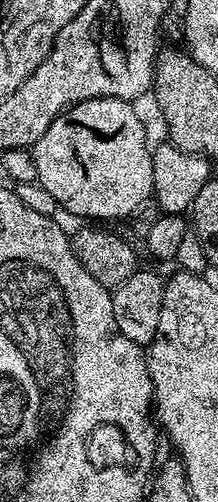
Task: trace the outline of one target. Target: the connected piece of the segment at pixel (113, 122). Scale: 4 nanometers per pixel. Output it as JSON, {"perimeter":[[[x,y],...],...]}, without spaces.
{"perimeter":[[[94,98],[93,100],[83,100],[78,102],[72,108],[65,108],[64,113],[54,118],[54,122],[50,122],[50,126],[46,130],[46,134],[42,134],[42,138],[38,138],[38,142],[33,144],[30,151],[34,158],[34,166],[36,167],[36,183],[50,193],[50,198],[54,198],[54,202],[61,209],[64,208],[72,216],[85,216],[88,222],[108,222],[104,220],[120,220],[123,216],[131,217],[138,209],[144,207],[146,201],[153,195],[152,190],[152,152],[150,144],[148,148],[148,136],[144,133],[144,124],[140,121],[140,116],[135,112],[133,105],[126,100],[118,98]]]}

